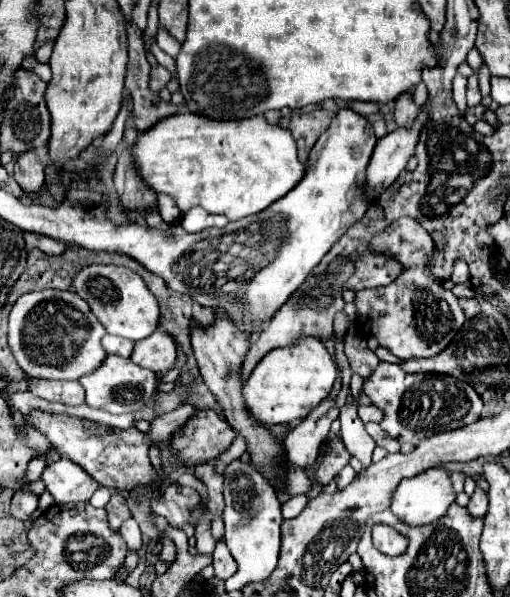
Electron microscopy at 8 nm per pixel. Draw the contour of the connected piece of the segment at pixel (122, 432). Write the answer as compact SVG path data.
M184 403L176 407L172 413L164 413L156 417L156 421L150 423L150 431L142 433L136 427L130 429L112 429L108 435L104 433L92 433L88 429L90 425L98 425L96 421L90 419L80 419L68 413L52 413L52 411L42 411L42 409L32 409L26 415L26 421L32 429L42 433L50 443L52 449L76 465L80 465L90 477L98 481L98 485L108 487L108 489L132 489L136 485L154 485L154 469L148 459L148 449L152 443L168 441L176 431L188 423L188 417L196 413L196 405Z

